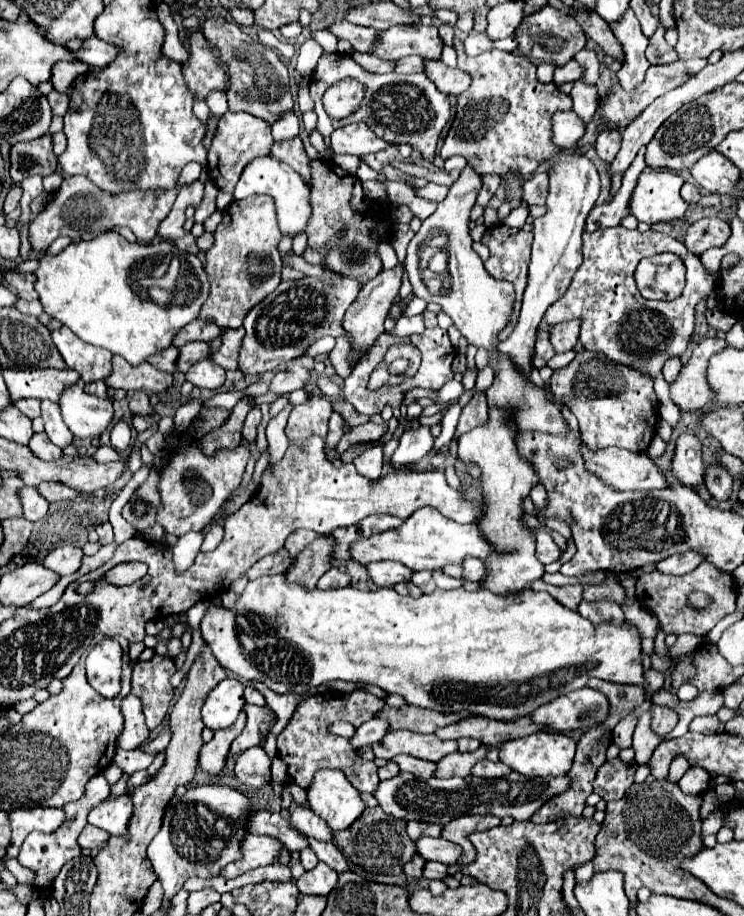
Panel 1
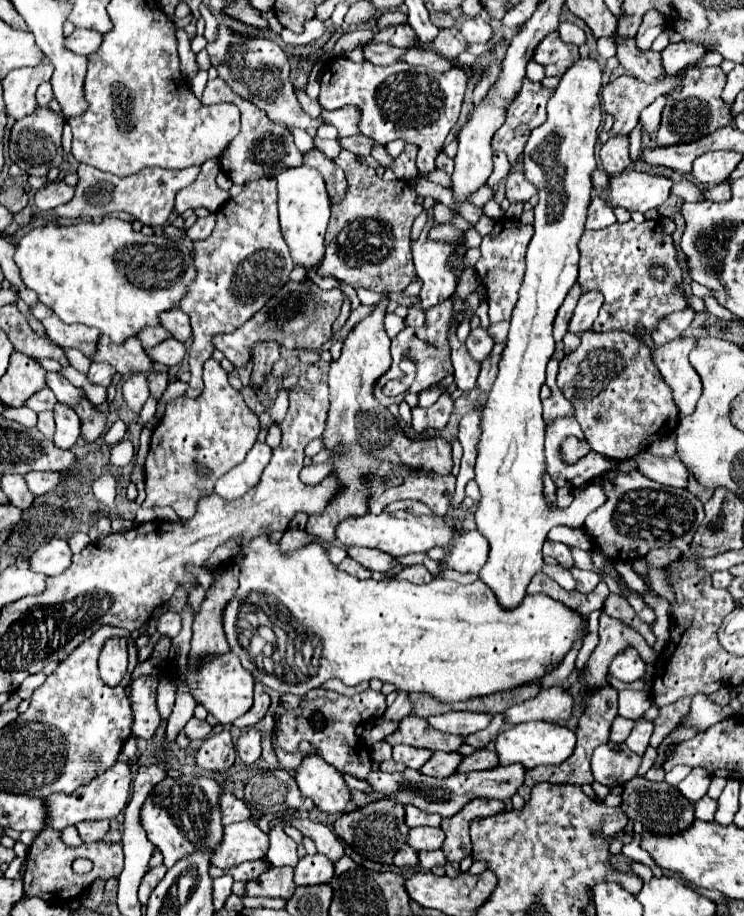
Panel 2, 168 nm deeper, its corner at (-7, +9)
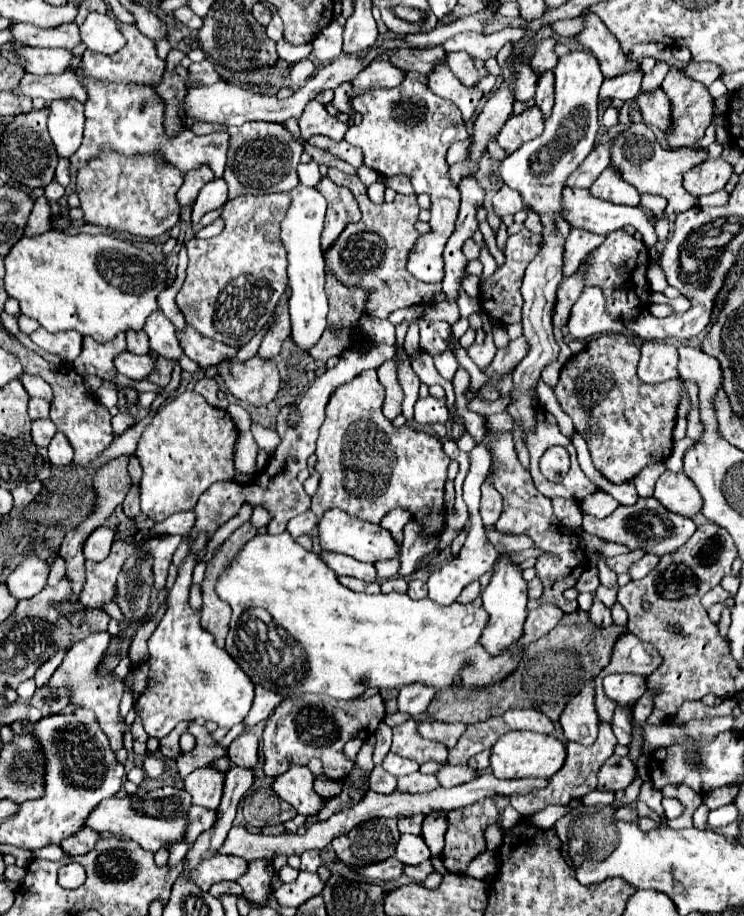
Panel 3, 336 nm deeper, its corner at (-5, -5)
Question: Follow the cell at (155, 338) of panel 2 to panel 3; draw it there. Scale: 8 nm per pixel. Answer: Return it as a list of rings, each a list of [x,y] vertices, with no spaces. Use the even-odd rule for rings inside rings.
[[[126,332],[126,340],[128,340],[128,350],[132,354],[148,354],[150,352],[150,344],[148,344],[148,336],[146,332]]]

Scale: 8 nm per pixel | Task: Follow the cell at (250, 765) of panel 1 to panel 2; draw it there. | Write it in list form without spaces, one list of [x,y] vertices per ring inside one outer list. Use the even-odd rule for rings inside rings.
[[[254,726],[246,728],[240,734],[240,738],[236,740],[236,752],[246,764],[252,764],[260,758],[260,732]]]

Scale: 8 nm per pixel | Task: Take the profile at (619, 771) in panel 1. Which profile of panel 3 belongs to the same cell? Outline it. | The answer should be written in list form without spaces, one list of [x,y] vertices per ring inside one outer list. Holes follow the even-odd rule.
[[[610,756],[602,768],[598,770],[598,790],[602,792],[618,792],[626,790],[634,780],[636,768],[628,756]]]

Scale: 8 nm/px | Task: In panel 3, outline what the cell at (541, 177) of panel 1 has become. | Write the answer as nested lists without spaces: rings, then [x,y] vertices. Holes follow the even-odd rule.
[[[502,186],[502,188],[496,192],[492,204],[494,204],[494,212],[496,212],[500,218],[502,218],[502,216],[508,216],[508,214],[516,214],[516,212],[520,212],[520,210],[526,210],[526,204],[524,204],[522,196],[520,196],[516,190],[512,190],[510,186]]]

